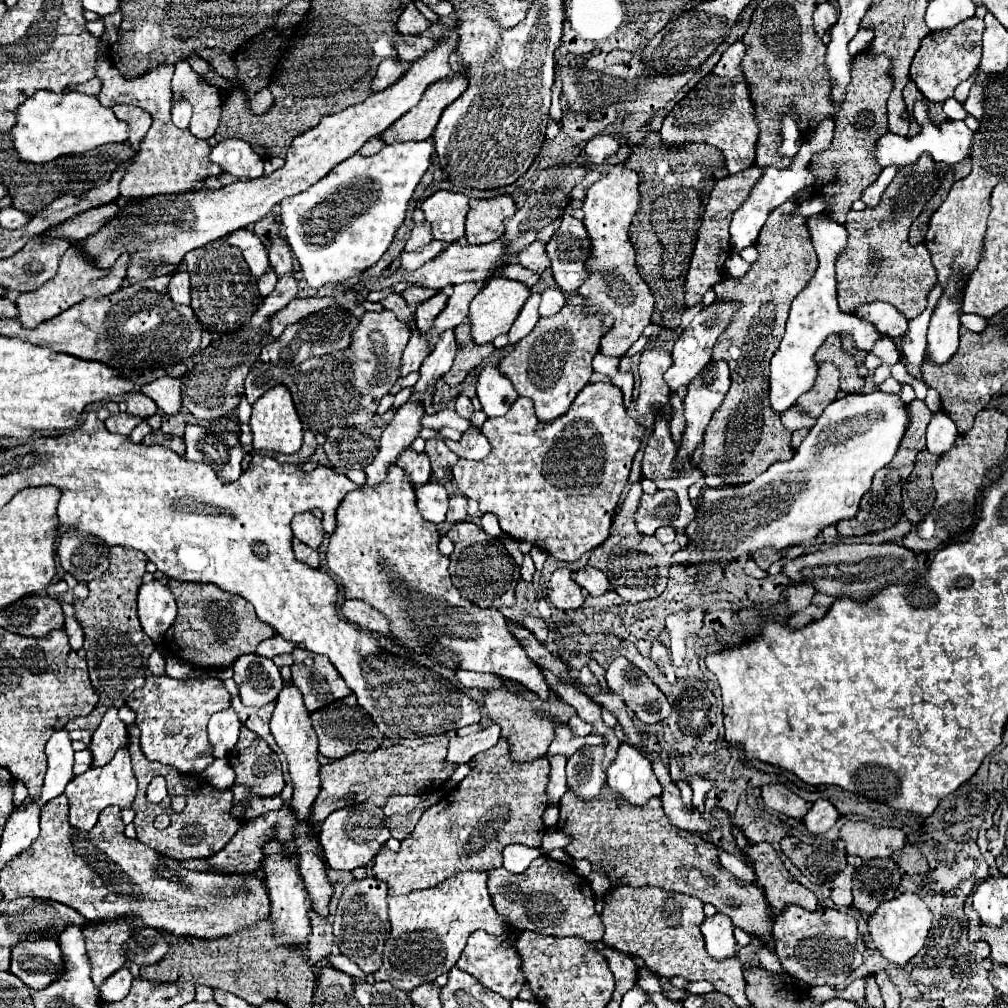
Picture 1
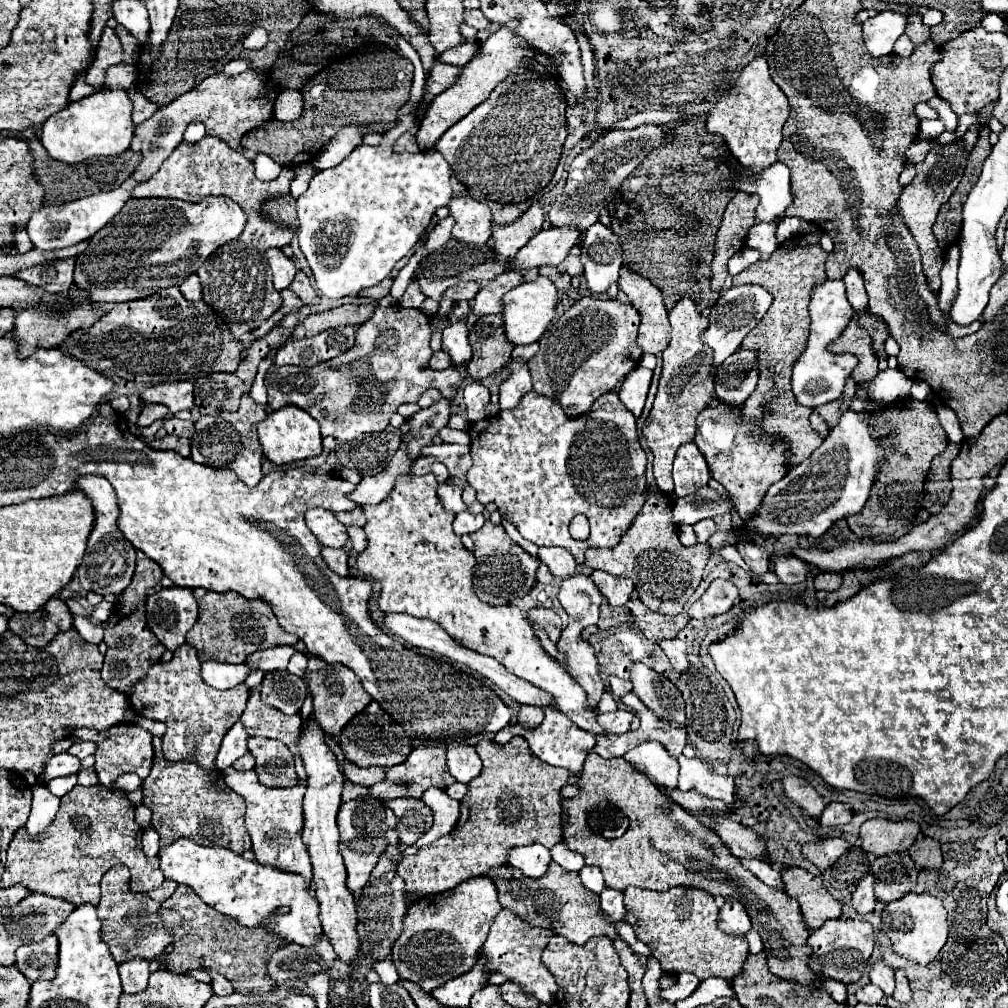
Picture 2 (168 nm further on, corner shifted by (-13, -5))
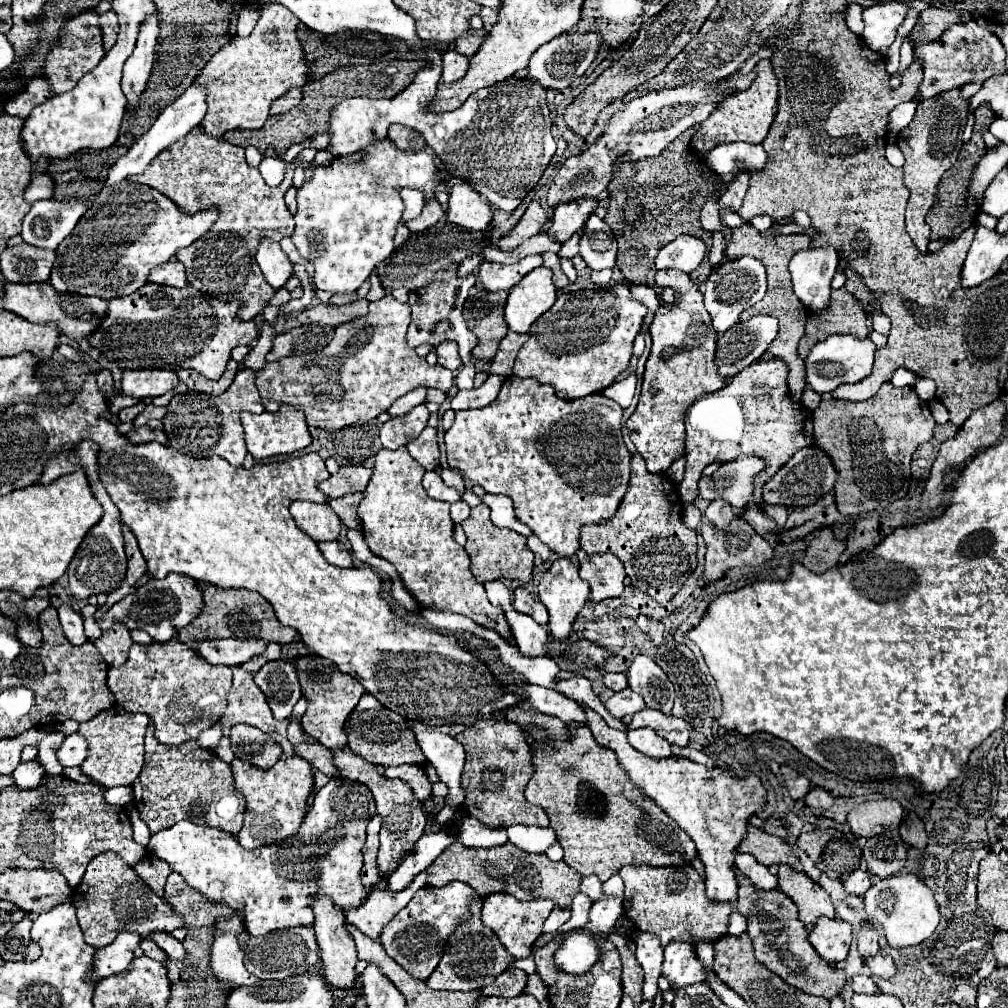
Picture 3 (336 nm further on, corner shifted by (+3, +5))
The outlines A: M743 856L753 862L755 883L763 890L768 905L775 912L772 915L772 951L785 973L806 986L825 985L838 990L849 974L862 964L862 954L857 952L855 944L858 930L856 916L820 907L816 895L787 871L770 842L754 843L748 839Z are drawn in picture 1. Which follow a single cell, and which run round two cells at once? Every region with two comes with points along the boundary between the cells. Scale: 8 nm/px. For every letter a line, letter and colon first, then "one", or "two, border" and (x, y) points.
A: two, border (819, 906), (816, 909), (809, 910), (796, 904), (789, 904), (775, 913)

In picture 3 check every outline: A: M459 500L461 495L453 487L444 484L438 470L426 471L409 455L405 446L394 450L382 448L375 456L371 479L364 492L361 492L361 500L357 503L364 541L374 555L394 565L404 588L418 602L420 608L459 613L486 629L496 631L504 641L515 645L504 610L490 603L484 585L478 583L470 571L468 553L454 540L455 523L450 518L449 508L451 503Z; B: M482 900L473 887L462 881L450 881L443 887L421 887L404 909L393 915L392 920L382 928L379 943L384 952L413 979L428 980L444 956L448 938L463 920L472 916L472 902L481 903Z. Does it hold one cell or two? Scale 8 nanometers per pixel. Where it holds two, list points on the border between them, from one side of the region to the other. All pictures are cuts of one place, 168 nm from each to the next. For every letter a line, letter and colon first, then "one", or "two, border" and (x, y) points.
A: two, border (427, 472), (422, 476), (421, 483), (423, 488), (434, 498), (446, 500), (450, 503)
B: one

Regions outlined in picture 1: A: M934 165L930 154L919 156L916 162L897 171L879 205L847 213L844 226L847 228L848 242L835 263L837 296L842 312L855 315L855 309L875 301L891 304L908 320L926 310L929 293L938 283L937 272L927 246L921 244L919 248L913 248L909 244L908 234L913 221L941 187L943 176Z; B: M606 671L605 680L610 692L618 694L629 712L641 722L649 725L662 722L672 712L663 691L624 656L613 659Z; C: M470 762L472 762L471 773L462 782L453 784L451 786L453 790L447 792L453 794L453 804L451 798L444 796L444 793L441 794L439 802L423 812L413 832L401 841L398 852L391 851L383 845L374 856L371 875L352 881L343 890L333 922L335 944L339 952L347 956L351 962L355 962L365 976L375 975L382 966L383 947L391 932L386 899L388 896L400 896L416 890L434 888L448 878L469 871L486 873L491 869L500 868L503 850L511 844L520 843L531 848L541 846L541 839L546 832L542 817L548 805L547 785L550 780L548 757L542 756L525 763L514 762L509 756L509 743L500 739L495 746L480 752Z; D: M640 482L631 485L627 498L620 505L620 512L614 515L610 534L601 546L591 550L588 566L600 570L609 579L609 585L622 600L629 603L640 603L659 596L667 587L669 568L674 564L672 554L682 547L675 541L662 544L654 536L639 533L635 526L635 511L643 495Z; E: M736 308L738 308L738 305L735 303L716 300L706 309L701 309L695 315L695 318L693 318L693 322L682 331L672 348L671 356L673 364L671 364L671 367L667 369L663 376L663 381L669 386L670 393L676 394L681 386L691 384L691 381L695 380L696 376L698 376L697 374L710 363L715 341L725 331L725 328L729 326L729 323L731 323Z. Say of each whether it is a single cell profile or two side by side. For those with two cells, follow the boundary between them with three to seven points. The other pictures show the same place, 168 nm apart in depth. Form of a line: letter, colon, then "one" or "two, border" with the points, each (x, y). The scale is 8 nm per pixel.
A: one
B: one
C: two, border (371, 876), (381, 880), (386, 885), (388, 895)
D: one
E: one

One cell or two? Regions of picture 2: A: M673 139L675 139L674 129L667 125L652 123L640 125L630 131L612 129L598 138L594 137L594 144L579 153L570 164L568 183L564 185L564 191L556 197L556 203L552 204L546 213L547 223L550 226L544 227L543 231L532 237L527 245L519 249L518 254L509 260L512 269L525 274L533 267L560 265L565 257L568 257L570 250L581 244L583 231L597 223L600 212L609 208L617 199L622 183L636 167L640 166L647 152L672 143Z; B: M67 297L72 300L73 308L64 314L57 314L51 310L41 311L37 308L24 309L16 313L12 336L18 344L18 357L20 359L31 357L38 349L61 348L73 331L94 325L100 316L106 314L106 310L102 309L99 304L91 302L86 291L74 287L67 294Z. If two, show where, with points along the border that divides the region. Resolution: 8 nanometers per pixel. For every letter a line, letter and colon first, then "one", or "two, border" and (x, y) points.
A: two, border (550, 226), (567, 225), (572, 228), (578, 228), (582, 232)
B: one

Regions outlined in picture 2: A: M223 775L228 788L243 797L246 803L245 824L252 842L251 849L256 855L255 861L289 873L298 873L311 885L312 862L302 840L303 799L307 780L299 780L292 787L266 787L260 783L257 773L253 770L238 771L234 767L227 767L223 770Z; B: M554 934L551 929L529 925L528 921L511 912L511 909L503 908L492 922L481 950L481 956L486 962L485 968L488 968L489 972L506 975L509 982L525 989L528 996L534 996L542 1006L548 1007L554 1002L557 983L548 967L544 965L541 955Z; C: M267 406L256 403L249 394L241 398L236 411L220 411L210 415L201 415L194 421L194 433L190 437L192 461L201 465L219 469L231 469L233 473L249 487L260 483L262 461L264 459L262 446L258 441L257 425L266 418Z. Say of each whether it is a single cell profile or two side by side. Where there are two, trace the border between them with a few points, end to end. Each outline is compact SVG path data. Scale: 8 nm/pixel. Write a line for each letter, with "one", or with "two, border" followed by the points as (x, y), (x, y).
A: one
B: one
C: one

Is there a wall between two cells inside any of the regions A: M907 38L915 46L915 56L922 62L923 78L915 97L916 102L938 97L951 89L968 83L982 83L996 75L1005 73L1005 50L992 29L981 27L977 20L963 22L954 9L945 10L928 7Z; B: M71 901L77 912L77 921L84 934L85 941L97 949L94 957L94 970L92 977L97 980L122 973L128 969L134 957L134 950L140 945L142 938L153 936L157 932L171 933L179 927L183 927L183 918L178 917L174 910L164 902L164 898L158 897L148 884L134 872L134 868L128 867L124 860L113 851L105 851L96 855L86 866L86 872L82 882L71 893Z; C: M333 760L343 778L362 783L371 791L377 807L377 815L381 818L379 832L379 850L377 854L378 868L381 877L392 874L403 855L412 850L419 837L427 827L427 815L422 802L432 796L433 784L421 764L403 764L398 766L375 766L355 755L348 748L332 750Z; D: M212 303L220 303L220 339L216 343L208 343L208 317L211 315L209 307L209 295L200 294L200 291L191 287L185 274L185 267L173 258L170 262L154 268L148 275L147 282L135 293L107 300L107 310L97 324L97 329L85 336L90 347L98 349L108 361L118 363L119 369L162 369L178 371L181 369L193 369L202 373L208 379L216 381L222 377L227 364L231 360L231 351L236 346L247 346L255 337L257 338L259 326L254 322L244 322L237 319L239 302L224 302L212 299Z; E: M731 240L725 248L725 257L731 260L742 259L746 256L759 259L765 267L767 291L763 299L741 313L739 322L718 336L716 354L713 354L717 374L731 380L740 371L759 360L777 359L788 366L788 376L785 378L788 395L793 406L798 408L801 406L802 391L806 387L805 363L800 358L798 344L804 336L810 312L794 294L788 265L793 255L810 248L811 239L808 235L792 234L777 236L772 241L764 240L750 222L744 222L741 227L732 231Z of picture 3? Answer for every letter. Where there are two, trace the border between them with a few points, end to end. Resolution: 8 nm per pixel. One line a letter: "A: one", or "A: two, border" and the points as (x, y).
A: two, border (961, 21), (950, 24), (936, 38), (921, 41), (915, 46)
B: two, border (141, 938), (136, 933), (122, 931), (107, 945), (97, 949)
C: two, border (378, 767), (377, 770), (385, 777), (403, 780), (421, 802)
D: two, border (147, 282), (166, 284), (176, 288), (182, 288), (189, 284)
E: two, border (739, 322), (755, 314), (768, 314), (776, 320), (776, 335), (767, 345), (761, 359)

